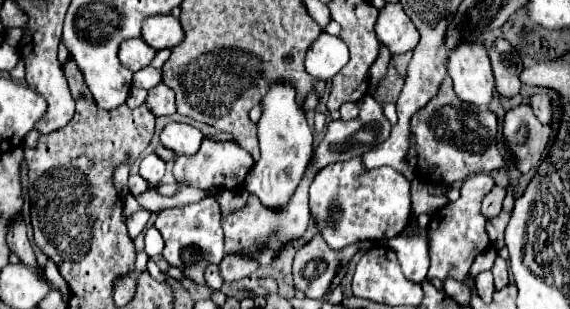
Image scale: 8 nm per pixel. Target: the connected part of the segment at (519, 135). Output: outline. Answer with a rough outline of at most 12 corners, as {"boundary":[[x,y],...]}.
{"boundary":[[526,103],[504,117],[522,173],[538,167],[552,133]]}

